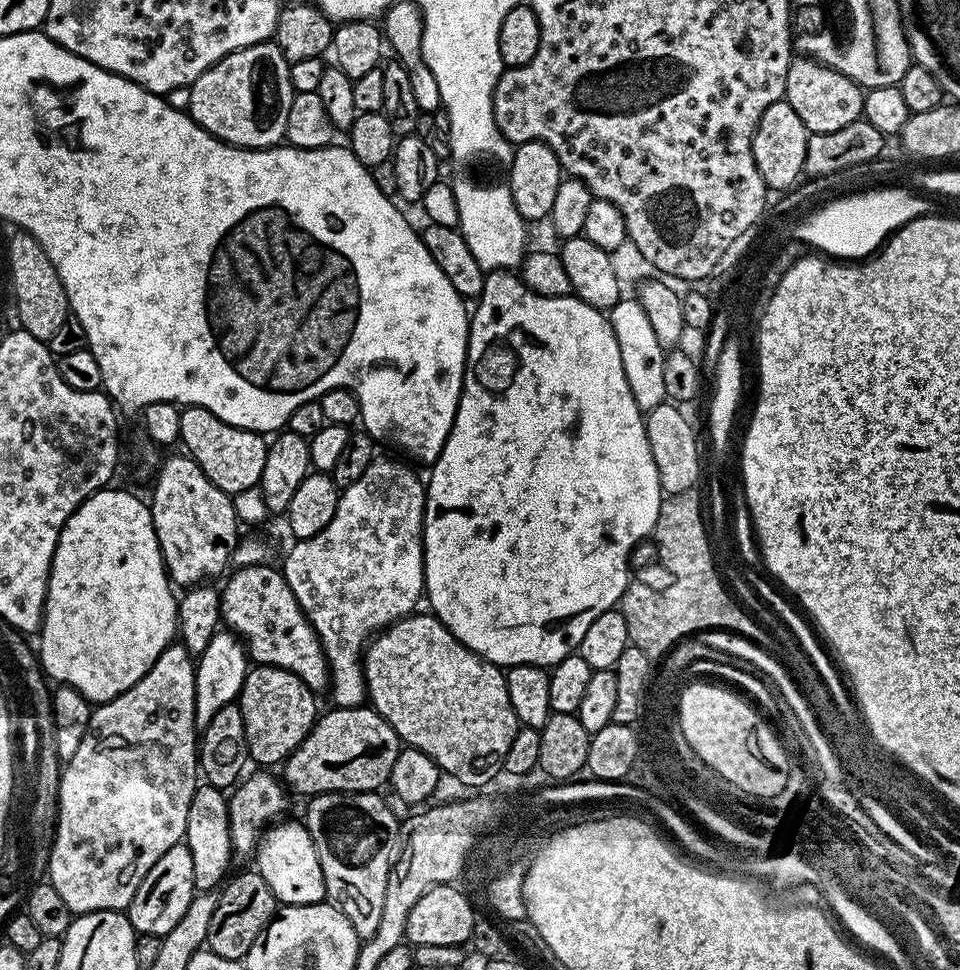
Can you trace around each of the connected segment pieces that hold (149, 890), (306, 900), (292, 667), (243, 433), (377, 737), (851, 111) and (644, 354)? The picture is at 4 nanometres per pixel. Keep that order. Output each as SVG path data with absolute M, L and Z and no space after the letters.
M181 842L170 846L154 866L150 866L150 874L142 878L142 886L128 903L126 915L133 928L142 936L158 936L163 938L178 926L182 914L186 914L186 906L190 906L196 892L194 886L194 861L190 858L187 843Z
M287 820L264 829L254 853L255 871L259 872L262 878L266 878L266 886L270 886L281 905L323 904L328 891L322 878L322 866L318 862L314 842L303 823L296 821L295 824L294 821Z
M271 563L246 565L237 567L232 577L222 584L220 593L220 618L231 631L244 642L249 657L257 665L269 664L287 672L293 672L313 694L327 689L330 684L328 660L324 657L324 648L320 644L318 634L312 629L312 623L304 616L298 606L298 598L294 598L294 590L286 582L283 571L279 567L271 568Z
M188 406L180 413L179 443L184 444L183 451L192 457L193 462L202 470L202 474L206 474L206 478L210 478L210 482L214 482L214 486L218 486L218 490L235 494L259 485L262 469L266 467L266 454L269 446L269 441L261 433L230 426L219 420L214 414L210 414L210 410Z
M366 704L330 710L317 719L306 739L284 762L283 783L304 798L328 792L379 791L389 781L394 761L402 749L397 732L375 708Z
M796 58L788 67L784 99L794 106L794 114L802 118L809 133L842 130L842 126L850 126L850 122L861 119L864 93L865 89L855 84L846 73L827 68L816 60Z
M620 299L610 310L614 338L618 338L618 354L622 354L622 370L626 370L626 382L630 382L630 394L642 410L665 403L666 382L662 382L662 370L666 355L665 345L658 342L646 310L642 310L639 299Z

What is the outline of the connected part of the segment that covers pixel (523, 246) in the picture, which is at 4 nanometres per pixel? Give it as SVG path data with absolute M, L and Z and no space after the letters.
M460 180L452 184L452 189L460 214L460 233L464 236L466 246L470 246L470 254L478 258L478 266L482 266L485 273L515 269L530 248L529 225L524 216L518 214L507 183L475 184L472 180Z

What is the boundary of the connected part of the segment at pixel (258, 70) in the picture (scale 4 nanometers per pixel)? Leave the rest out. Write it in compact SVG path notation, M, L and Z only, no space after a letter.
M265 42L226 54L226 58L203 72L190 85L187 113L198 127L205 128L211 136L217 136L224 143L233 144L235 148L274 148L284 140L286 118L290 114L293 95L288 59L277 44Z

